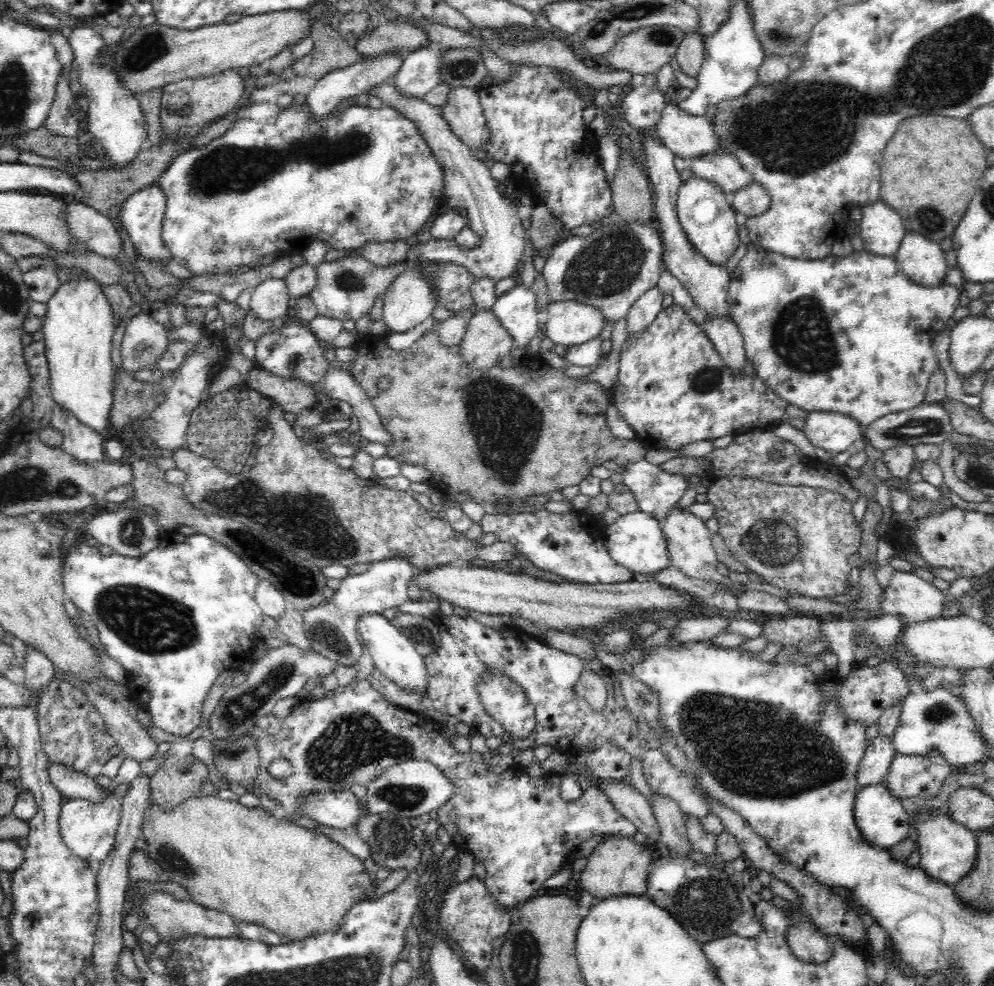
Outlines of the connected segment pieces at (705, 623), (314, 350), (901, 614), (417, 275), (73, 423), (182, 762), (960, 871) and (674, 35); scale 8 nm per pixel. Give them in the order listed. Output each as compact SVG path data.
M707 614L702 616L681 617L678 623L670 628L674 641L680 643L694 643L701 640L710 640L714 636L724 632L728 619L724 617L709 618Z
M293 322L285 323L278 335L268 335L258 339L256 358L260 368L279 376L284 380L301 378L314 384L325 377L330 362L324 357L325 346L320 343L310 330Z
M895 571L881 600L882 615L898 617L902 628L943 617L944 608L945 597L940 590L911 572Z
M414 267L402 271L383 296L383 321L388 333L405 333L430 317L436 293L430 291L426 271Z
M58 405L54 406L51 415L50 424L63 434L61 448L66 454L88 465L104 460L105 441L102 435L80 423L72 413L60 409Z
M170 756L164 766L149 780L149 804L170 812L189 796L199 792L200 784L208 781L206 766L194 756Z
M917 814L918 818L914 830L917 834L917 846L919 846L921 859L919 867L926 875L932 879L953 886L966 876L977 862L978 843L974 833L964 825L952 821L946 816L927 816L926 814Z
M651 26L636 29L626 33L618 40L618 44L606 56L606 62L616 70L630 72L638 81L646 76L652 76L652 74L660 72L662 67L670 65L671 61L676 58L676 52L678 52L684 37L683 31L671 26Z

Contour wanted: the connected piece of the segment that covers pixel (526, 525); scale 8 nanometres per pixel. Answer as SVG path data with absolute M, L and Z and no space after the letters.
M542 510L534 513L486 513L481 520L483 535L493 534L498 542L510 544L543 571L562 577L564 581L602 585L633 581L632 572L618 565L605 548L605 529L598 518L584 510L557 514Z

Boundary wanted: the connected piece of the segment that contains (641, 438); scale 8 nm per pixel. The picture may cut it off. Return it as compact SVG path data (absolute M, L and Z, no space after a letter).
M673 304L665 309L662 309L653 320L652 324L646 328L646 332L642 333L642 336L637 336L635 339L626 340L626 344L623 346L619 354L619 373L618 380L615 385L610 389L611 395L613 396L612 401L618 409L619 415L622 420L625 420L634 429L635 436L638 442L646 449L654 450L672 450L681 449L683 446L688 446L698 440L714 440L714 438L720 438L720 436L726 436L728 434L740 435L744 432L748 432L753 429L769 430L775 425L778 425L782 420L787 419L785 414L786 406L788 403L785 400L780 399L776 393L772 392L770 387L766 386L762 379L758 376L750 377L748 375L740 375L739 377L732 379L730 371L726 369L726 366L722 364L718 352L714 348L712 341L705 336L705 332L701 326L693 324L690 318L684 310Z

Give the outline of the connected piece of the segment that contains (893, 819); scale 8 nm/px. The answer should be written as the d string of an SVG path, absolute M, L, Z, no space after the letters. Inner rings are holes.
M884 784L868 785L857 790L853 802L854 823L860 831L860 835L866 839L866 843L874 844L874 847L882 849L892 848L907 838L908 830L912 830L908 823L908 816L901 800L890 795Z

